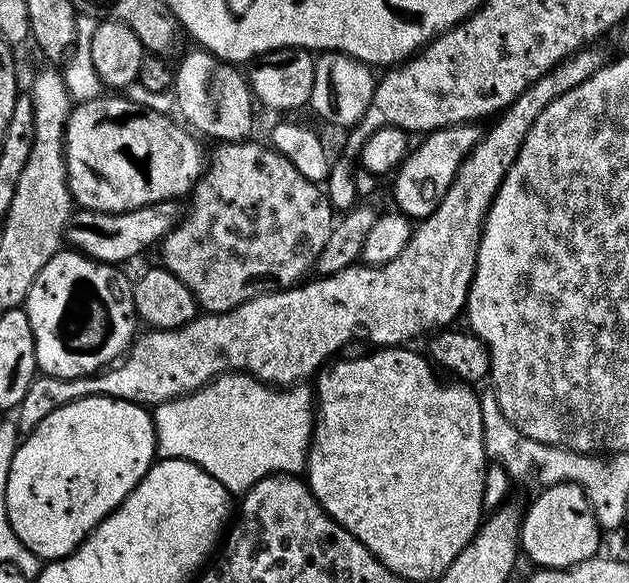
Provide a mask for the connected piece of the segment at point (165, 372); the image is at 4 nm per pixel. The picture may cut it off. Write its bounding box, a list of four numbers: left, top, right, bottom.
[16,43,608,434]

